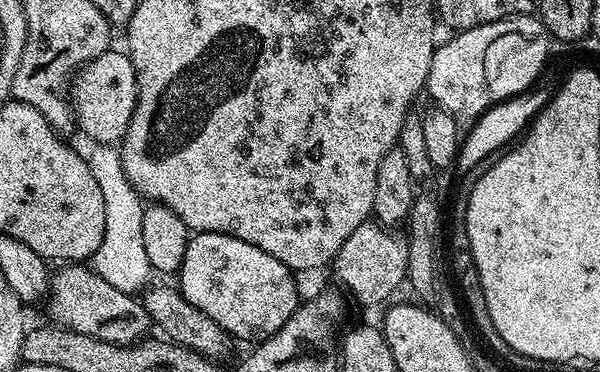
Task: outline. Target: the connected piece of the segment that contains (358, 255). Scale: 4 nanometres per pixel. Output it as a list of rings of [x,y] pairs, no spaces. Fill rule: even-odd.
[[[373,218],[364,220],[362,224],[355,226],[351,238],[347,238],[343,246],[339,246],[339,254],[335,254],[335,258],[331,261],[334,278],[342,284],[340,287],[350,297],[353,295],[361,303],[362,309],[384,305],[393,298],[391,297],[393,291],[401,283],[402,285],[406,283],[408,250],[406,245],[402,241],[400,244],[391,233],[393,232],[388,227]]]

